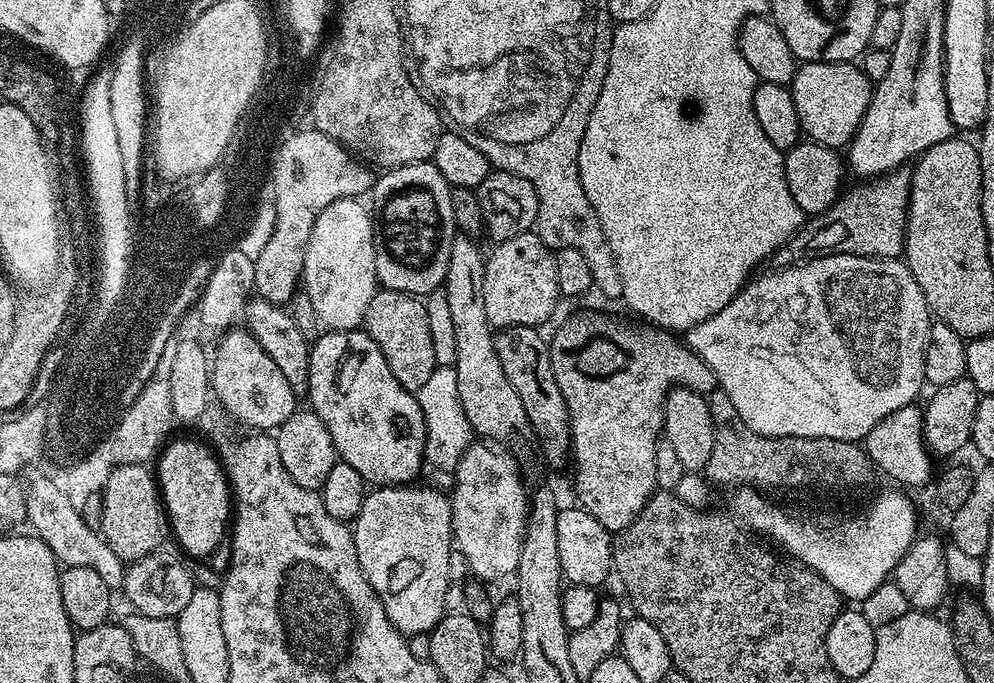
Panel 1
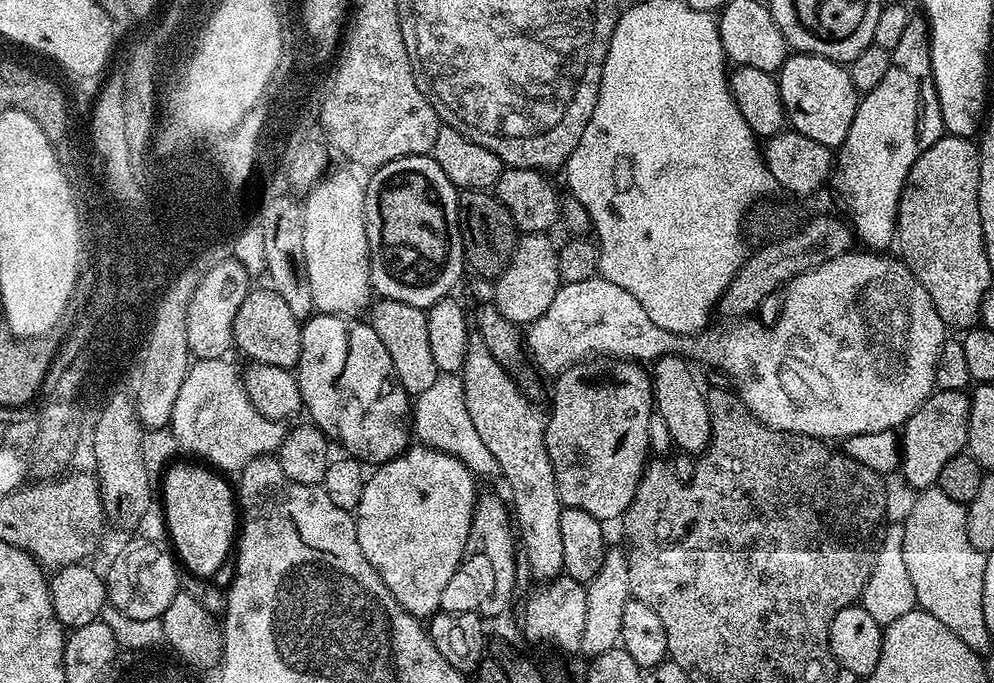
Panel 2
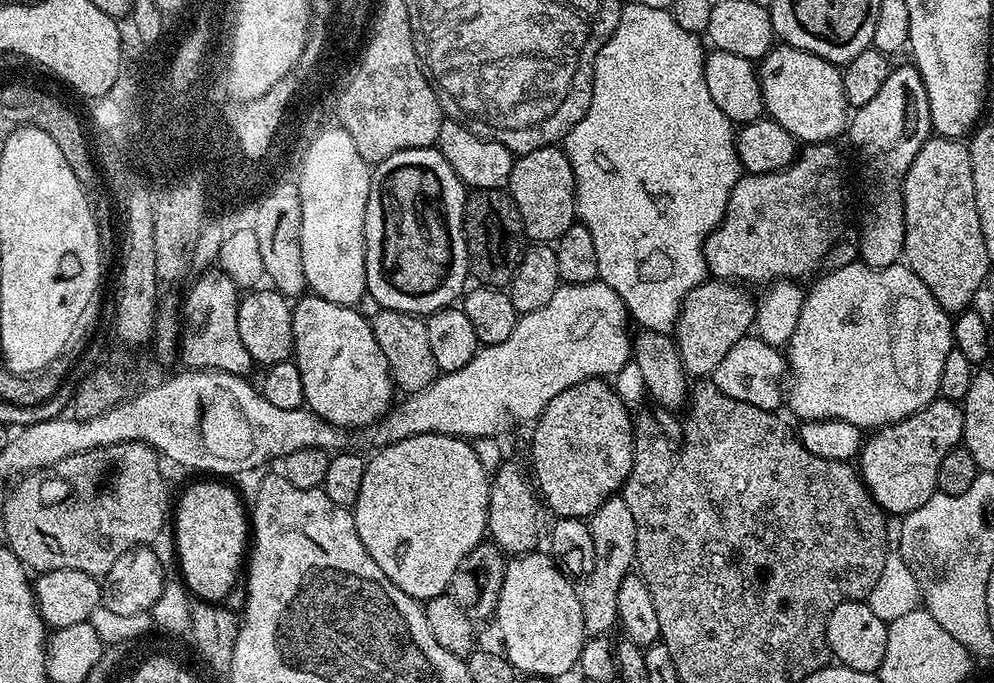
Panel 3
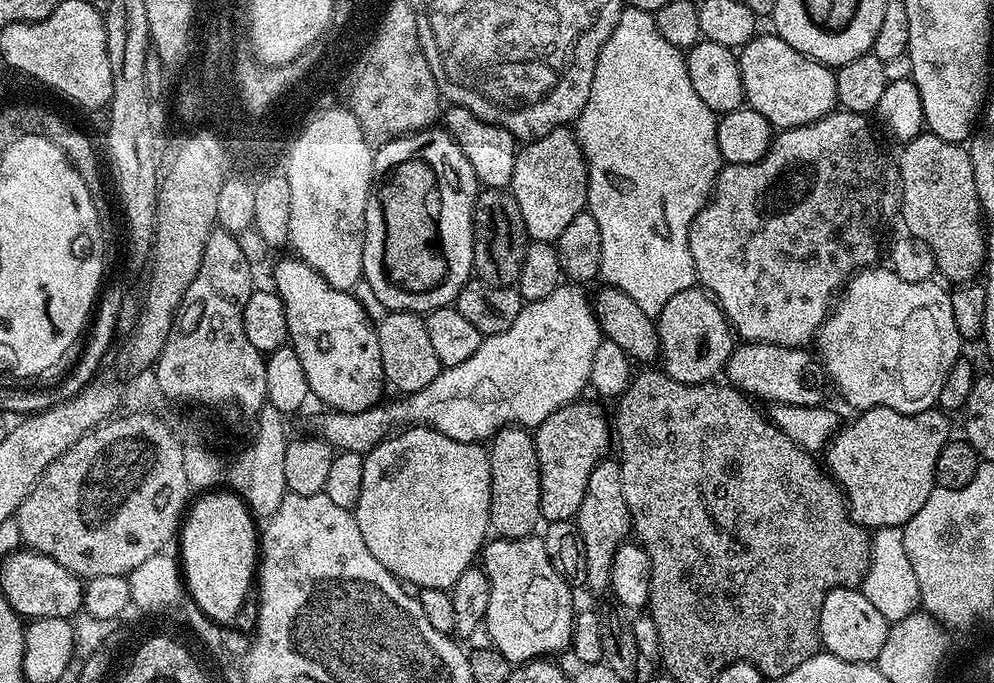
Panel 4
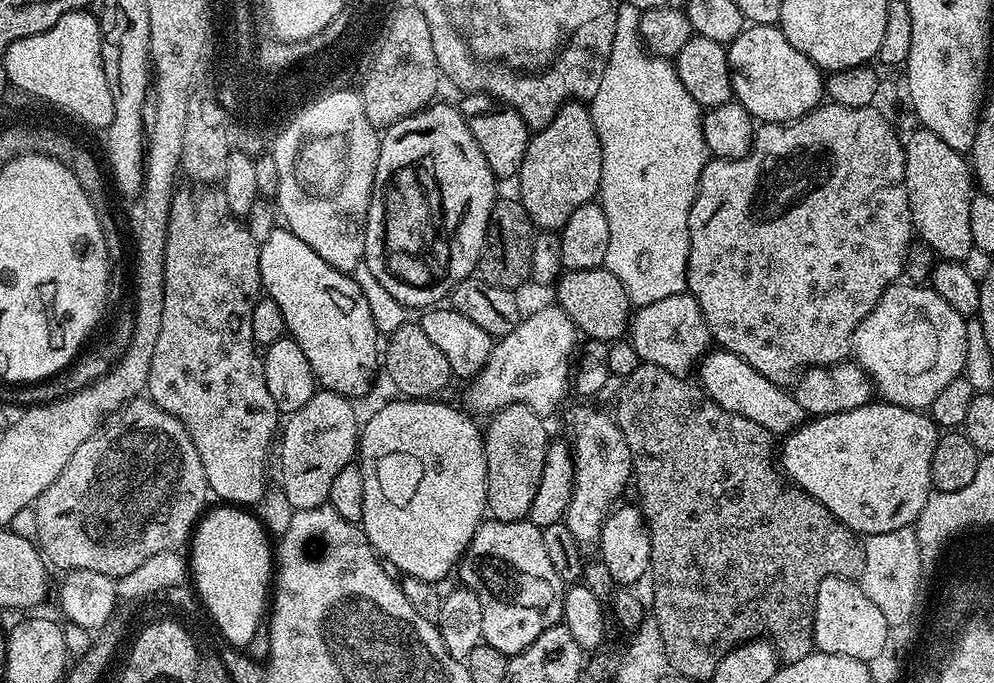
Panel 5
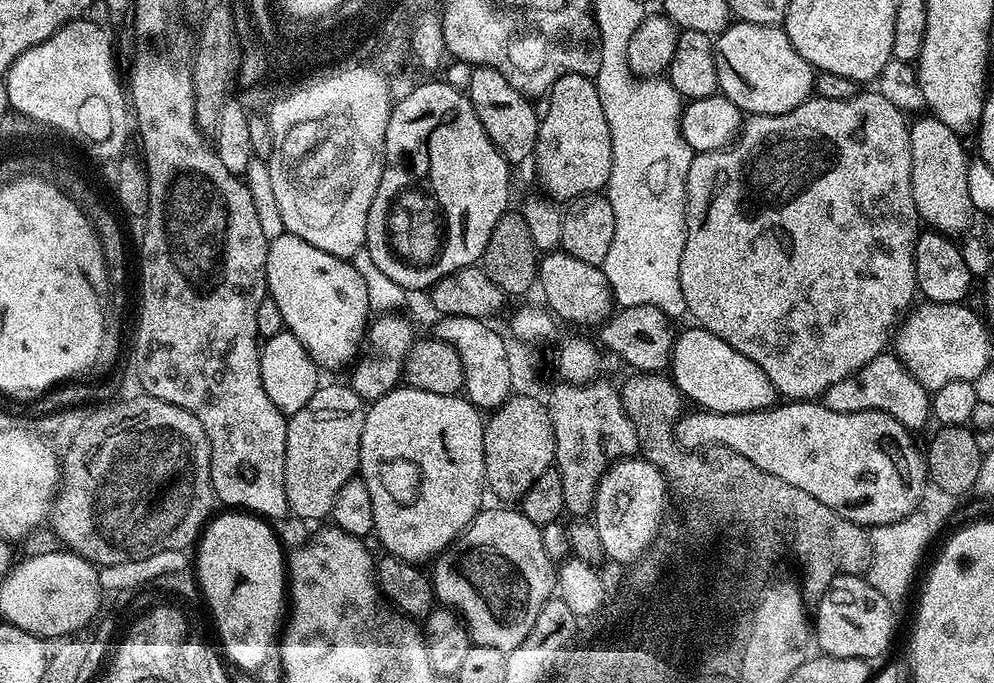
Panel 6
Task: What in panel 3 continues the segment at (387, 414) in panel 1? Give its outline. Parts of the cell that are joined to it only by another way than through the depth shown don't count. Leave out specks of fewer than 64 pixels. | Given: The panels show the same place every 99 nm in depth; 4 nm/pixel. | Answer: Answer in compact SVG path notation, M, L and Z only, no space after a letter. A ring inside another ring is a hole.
M305 294L295 301L292 309L292 329L296 339L294 362L302 378L304 403L309 412L345 430L358 427L364 430L393 407L394 385L386 354L382 354L382 346L378 346L378 338L374 338L371 323L355 307L326 302L326 298L321 296Z

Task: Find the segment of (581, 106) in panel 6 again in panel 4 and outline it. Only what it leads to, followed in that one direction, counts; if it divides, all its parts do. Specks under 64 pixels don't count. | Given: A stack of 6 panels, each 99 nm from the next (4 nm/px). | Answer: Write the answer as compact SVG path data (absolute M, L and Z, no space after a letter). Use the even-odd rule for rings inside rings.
M561 126L542 138L527 141L517 151L510 191L518 202L518 210L522 210L529 241L557 240L566 225L585 211L588 203L588 163L575 131Z

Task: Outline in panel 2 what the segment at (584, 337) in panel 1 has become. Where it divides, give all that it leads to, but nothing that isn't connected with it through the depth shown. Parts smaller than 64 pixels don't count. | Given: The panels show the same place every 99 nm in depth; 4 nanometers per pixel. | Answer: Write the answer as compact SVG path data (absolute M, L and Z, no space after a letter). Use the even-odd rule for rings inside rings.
M589 358L571 364L555 377L552 413L546 416L544 441L546 454L550 454L550 466L554 466L554 482L563 507L586 510L586 514L594 514L601 522L619 521L627 512L649 459L648 427L652 420L654 424L653 379L640 368L643 367L634 360Z

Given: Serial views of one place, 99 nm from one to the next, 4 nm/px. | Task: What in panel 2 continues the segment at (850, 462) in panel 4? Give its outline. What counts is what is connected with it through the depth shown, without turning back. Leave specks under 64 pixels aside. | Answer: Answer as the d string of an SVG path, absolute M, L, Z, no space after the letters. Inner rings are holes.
M936 390L914 410L914 414L902 426L900 442L900 467L904 480L915 490L935 485L942 466L950 458L963 453L968 447L968 423L970 422L969 393L964 390Z

